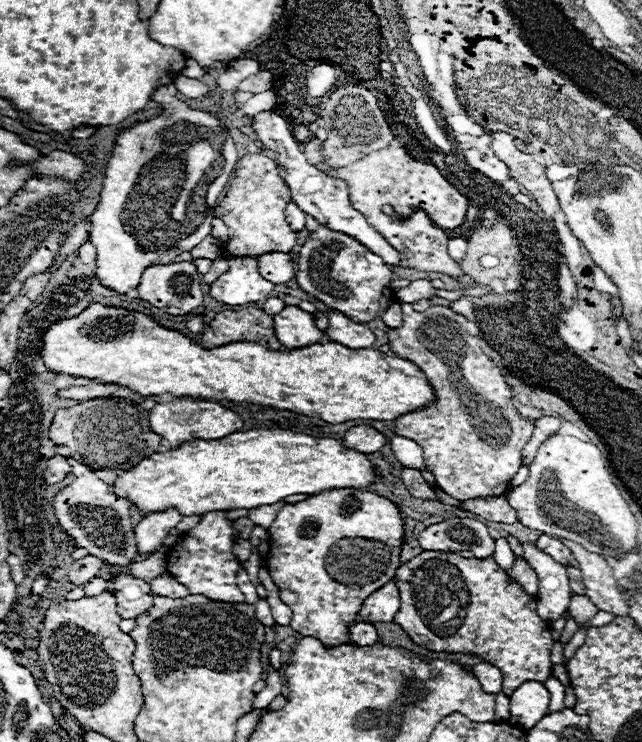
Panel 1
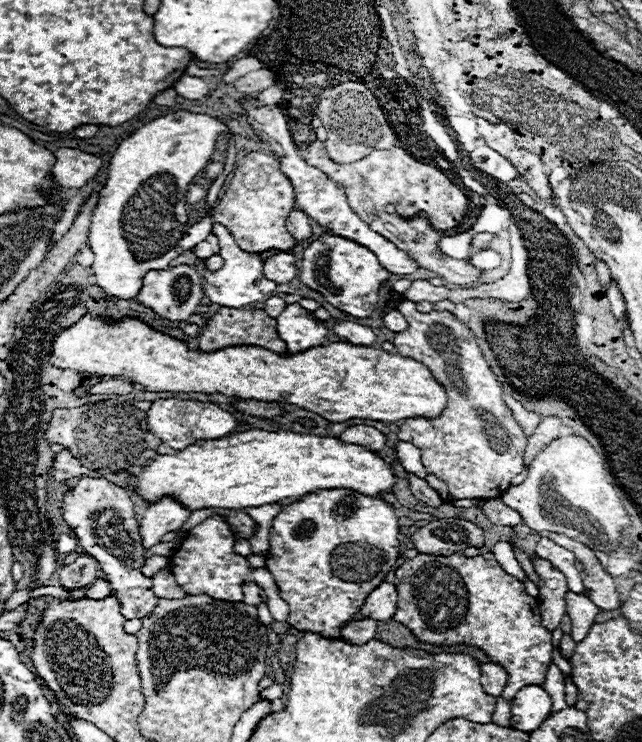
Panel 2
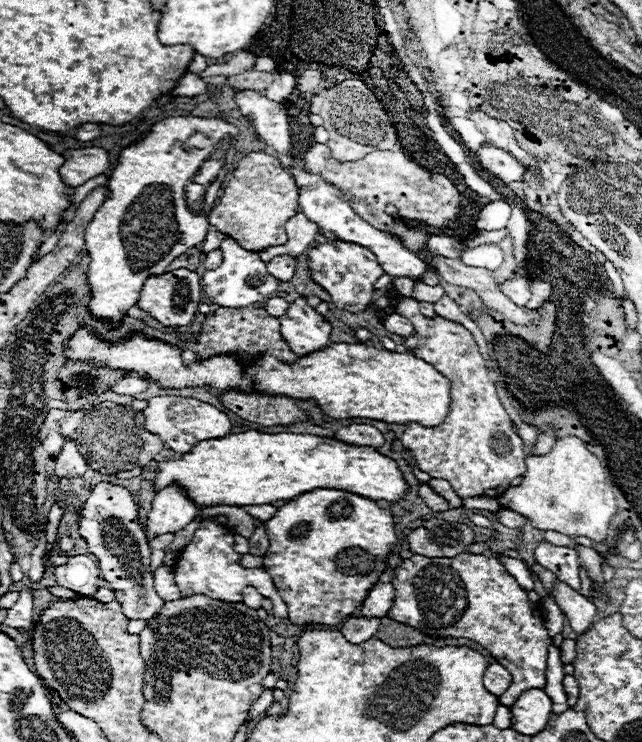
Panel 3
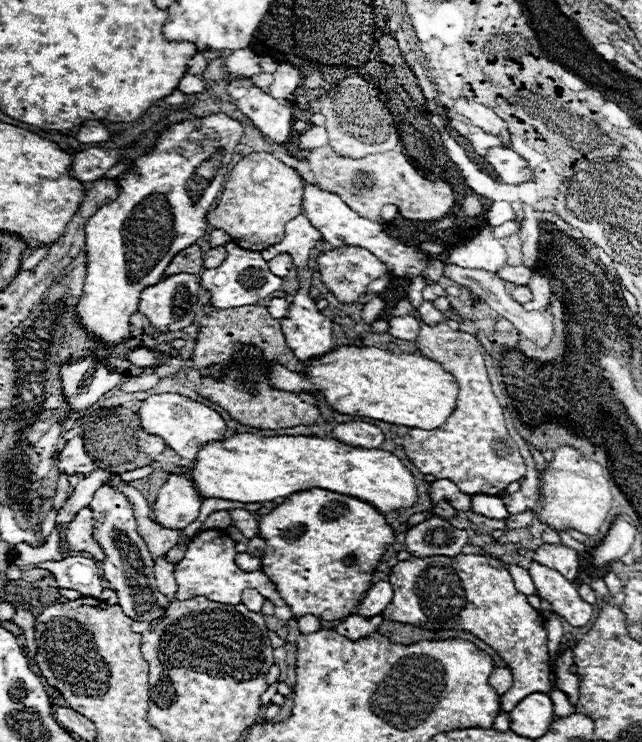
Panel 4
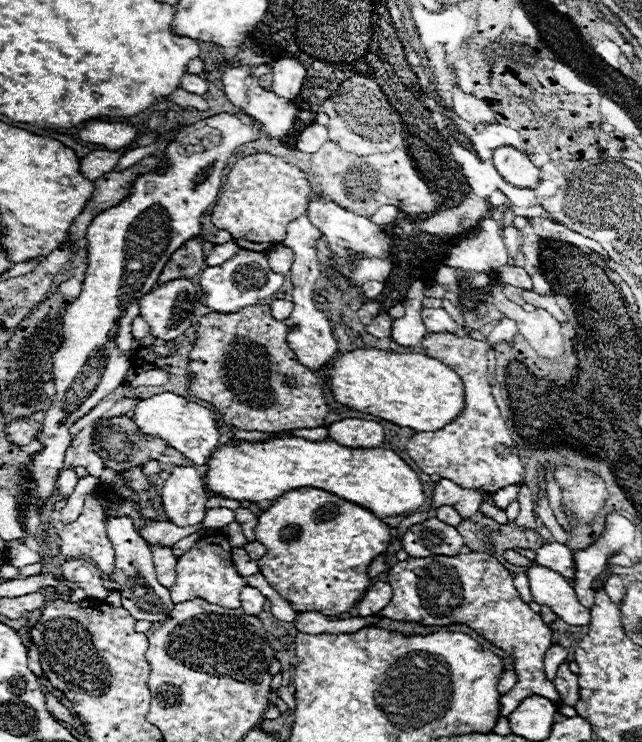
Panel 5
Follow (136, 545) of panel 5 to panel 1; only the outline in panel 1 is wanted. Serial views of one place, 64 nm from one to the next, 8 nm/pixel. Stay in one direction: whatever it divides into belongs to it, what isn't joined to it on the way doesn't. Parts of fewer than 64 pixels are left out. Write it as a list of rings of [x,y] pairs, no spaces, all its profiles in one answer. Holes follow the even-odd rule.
[[[92,472],[76,478],[54,496],[54,512],[60,526],[76,540],[76,546],[86,548],[88,554],[116,566],[134,564],[138,546],[130,518],[130,502],[114,494],[112,486],[96,478]],[[128,572],[116,574],[112,580],[112,592],[118,600],[118,614],[122,618],[136,618],[148,612],[154,600],[150,584]]]

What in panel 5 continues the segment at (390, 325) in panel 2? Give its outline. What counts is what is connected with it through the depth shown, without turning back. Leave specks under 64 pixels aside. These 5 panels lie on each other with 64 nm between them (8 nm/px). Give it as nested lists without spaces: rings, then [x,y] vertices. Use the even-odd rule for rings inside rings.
[[[421,281],[412,283],[406,295],[406,304],[404,304],[406,314],[392,322],[392,338],[396,344],[400,344],[404,348],[418,346],[426,336],[426,328],[424,328],[422,318],[420,318],[424,288],[425,286]]]

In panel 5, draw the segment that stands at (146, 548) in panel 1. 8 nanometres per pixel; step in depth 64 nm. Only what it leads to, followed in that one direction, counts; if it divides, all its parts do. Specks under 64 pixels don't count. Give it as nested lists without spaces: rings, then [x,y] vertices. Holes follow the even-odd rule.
[[[176,466],[162,488],[167,520],[177,526],[199,524],[206,514],[206,488],[196,466]]]

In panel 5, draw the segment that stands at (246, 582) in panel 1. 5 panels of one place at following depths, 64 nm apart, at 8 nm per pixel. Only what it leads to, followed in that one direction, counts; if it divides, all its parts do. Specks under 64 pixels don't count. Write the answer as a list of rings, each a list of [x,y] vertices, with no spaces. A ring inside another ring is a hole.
[[[246,586],[240,593],[241,607],[244,612],[252,614],[252,616],[260,616],[266,598],[257,588]]]

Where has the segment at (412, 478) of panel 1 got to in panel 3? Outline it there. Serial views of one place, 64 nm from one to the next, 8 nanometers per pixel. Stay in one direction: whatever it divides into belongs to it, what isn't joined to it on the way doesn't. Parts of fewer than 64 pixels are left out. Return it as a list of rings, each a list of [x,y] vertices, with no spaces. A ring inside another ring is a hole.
[[[422,484],[422,486],[420,486],[420,498],[422,498],[434,512],[446,512],[446,510],[450,510],[448,502],[446,502],[444,498],[440,498],[428,484]]]

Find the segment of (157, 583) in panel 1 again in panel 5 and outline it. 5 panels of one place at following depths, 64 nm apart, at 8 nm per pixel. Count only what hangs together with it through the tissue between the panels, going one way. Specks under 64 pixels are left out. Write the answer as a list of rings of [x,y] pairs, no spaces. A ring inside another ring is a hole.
[[[160,544],[150,546],[150,552],[154,556],[154,566],[156,566],[156,574],[158,574],[160,584],[164,584],[166,588],[170,588],[174,584],[178,558],[172,554],[172,548],[160,546]]]

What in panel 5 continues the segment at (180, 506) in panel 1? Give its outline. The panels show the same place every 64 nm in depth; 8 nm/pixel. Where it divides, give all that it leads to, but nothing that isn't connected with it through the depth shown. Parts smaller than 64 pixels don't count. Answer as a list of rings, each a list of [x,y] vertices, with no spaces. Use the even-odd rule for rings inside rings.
[[[278,438],[270,442],[240,442],[240,444],[228,444],[220,450],[212,452],[208,460],[208,472],[206,472],[206,486],[208,490],[222,494],[232,500],[276,500],[288,490],[296,488],[320,488],[330,494],[336,494],[352,504],[358,504],[366,510],[370,510],[378,518],[388,516],[400,516],[406,512],[416,512],[420,506],[426,504],[426,494],[422,490],[420,476],[394,452],[386,448],[346,448],[336,444],[334,440],[328,442],[310,442],[304,438]]]

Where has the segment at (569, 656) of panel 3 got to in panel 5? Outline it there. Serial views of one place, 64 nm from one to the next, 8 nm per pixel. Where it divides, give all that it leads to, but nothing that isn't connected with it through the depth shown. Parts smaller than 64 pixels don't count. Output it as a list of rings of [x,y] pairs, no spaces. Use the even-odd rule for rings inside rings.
[[[564,662],[564,664],[558,668],[554,686],[556,686],[556,690],[558,690],[558,694],[560,694],[560,698],[562,698],[564,704],[574,706],[574,704],[580,700],[580,698],[578,698],[578,676],[568,670],[568,662]]]

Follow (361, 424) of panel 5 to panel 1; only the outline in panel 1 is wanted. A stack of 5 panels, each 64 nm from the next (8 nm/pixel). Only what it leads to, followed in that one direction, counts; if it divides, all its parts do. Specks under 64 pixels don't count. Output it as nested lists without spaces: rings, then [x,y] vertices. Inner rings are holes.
[[[354,426],[350,428],[344,438],[342,438],[344,446],[348,448],[356,448],[358,452],[366,452],[366,454],[372,454],[372,452],[378,452],[384,444],[386,444],[386,438],[384,434],[380,434],[378,430],[374,430],[372,426]]]

